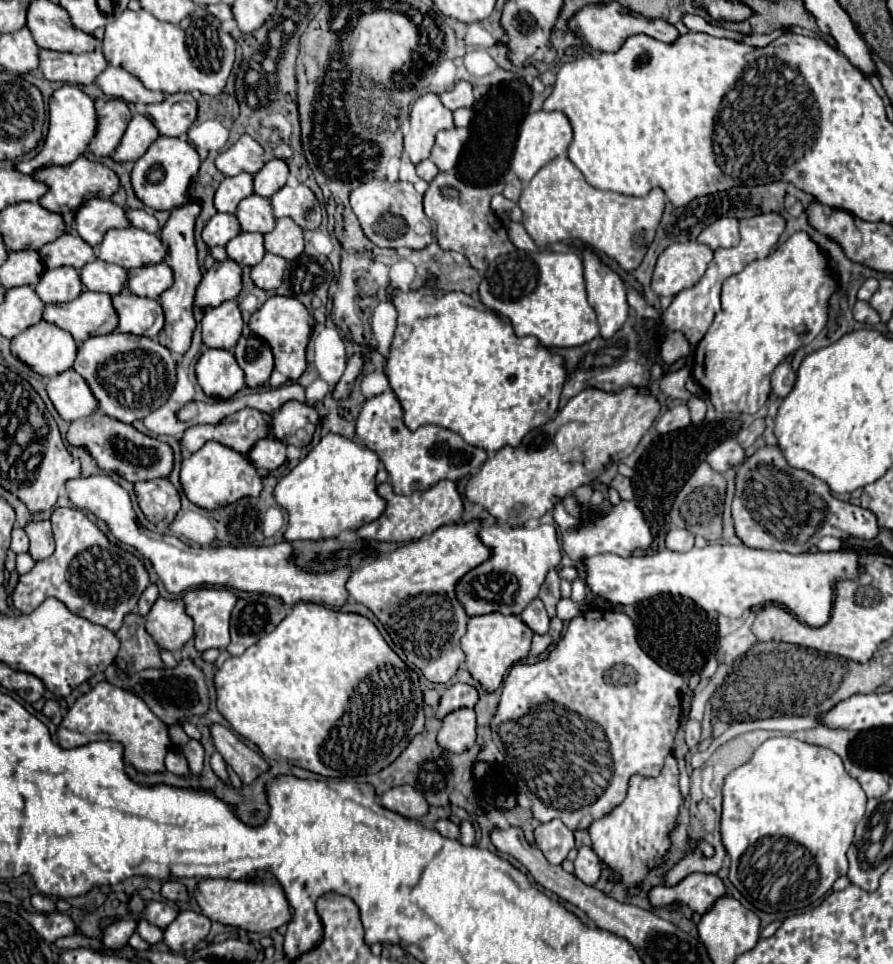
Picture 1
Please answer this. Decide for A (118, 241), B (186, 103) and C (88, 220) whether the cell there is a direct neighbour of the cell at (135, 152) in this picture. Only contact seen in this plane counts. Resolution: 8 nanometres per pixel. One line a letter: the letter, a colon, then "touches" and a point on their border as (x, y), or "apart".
A: apart
B: touches (153, 124)
C: apart

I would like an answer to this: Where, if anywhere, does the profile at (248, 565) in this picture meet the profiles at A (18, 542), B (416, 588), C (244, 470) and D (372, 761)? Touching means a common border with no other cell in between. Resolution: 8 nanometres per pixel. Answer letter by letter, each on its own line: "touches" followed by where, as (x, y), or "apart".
A: apart
B: touches (346, 583)
C: apart
D: touches (315, 603)

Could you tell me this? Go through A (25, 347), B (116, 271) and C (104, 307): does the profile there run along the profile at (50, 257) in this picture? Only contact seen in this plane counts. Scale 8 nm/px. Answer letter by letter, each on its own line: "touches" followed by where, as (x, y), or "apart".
A: apart
B: touches (86, 263)
C: apart

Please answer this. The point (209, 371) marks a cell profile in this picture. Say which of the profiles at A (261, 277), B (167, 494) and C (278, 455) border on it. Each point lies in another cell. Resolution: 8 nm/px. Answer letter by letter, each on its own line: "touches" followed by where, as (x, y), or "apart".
A: apart
B: apart
C: apart

